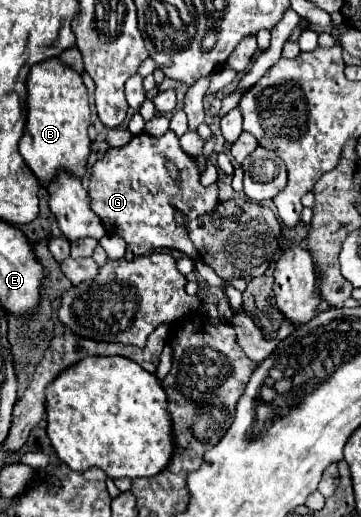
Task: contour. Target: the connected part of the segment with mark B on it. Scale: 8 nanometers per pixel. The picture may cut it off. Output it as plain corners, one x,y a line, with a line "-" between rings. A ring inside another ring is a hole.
48,58
30,70
26,90
26,126
18,144
22,158
40,184
52,182
58,170
70,170
82,178
90,156
90,104
82,76
60,58

